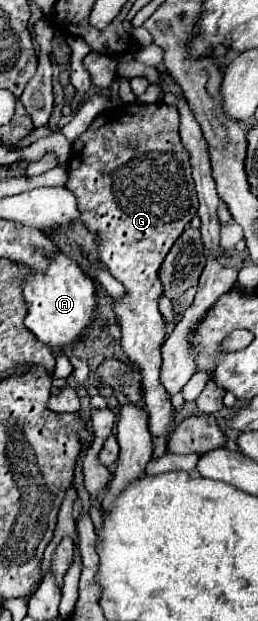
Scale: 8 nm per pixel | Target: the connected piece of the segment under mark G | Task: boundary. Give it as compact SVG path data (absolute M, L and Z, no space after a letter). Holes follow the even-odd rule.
M122 103L114 109L100 113L90 127L72 143L70 159L68 159L68 183L66 189L74 193L78 199L78 211L82 221L90 233L98 235L98 259L102 265L108 267L112 277L116 277L126 293L122 299L114 299L114 313L116 321L122 331L122 351L128 359L142 371L142 387L144 387L144 409L148 413L150 433L154 437L154 457L166 453L166 437L174 427L174 407L166 399L166 389L158 385L158 369L162 365L160 349L166 339L166 323L158 311L158 297L162 293L162 285L158 281L158 271L164 263L166 253L180 237L184 227L198 211L194 179L190 173L190 159L188 153L182 149L180 135L180 113L174 105L154 103L154 105L140 105L140 103ZM136 139L136 149L126 149L126 143Z

